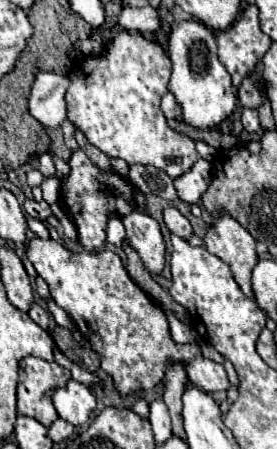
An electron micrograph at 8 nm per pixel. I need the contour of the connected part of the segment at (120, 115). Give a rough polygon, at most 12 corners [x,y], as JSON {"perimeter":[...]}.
{"perimeter":[[121,30],[69,74],[67,118],[109,158],[197,160],[161,98],[171,60]]}

